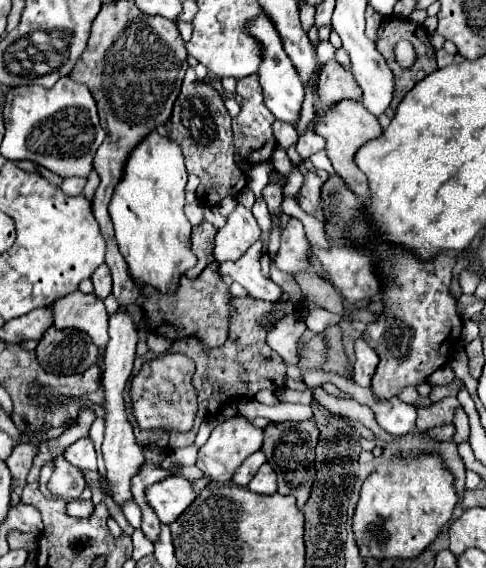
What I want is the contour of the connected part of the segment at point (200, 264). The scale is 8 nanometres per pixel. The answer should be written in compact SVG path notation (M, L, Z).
M203 222L203 224L193 228L191 248L197 256L197 264L195 264L195 268L187 270L187 278L197 278L201 274L201 270L215 260L213 258L213 238L215 238L215 234L217 234L217 228L211 226L209 222Z

